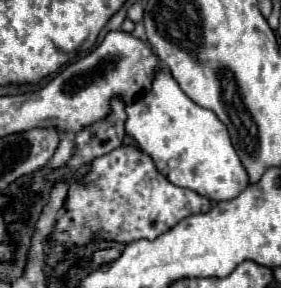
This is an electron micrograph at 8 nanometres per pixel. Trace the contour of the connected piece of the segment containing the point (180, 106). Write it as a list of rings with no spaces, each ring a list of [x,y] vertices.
[[[160,70],[154,74],[150,90],[142,92],[142,96],[138,100],[128,104],[126,114],[128,114],[126,134],[130,134],[136,140],[138,148],[152,158],[152,162],[156,164],[156,170],[172,184],[190,188],[216,202],[232,200],[248,186],[248,174],[246,174],[244,166],[240,164],[240,158],[236,156],[236,150],[232,146],[232,140],[228,136],[224,122],[212,110],[202,108],[196,102],[192,102],[180,90],[180,86],[176,84],[176,80],[172,78],[172,74],[168,70]]]

